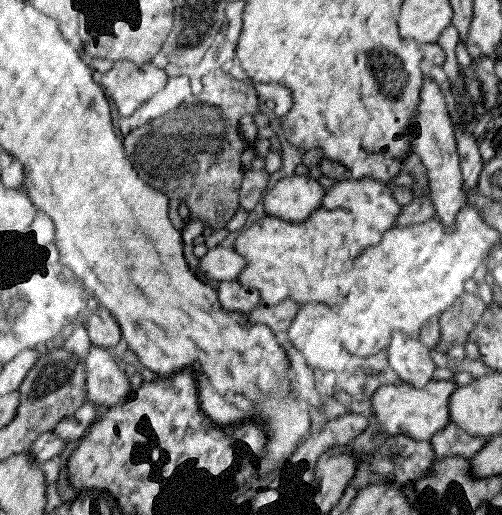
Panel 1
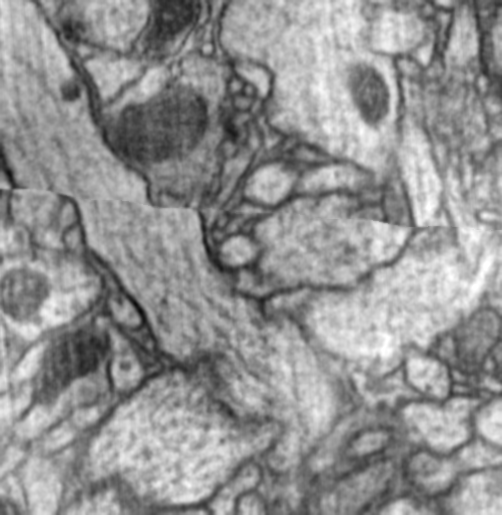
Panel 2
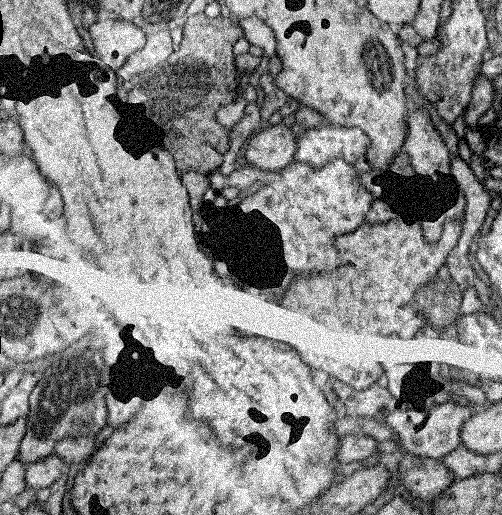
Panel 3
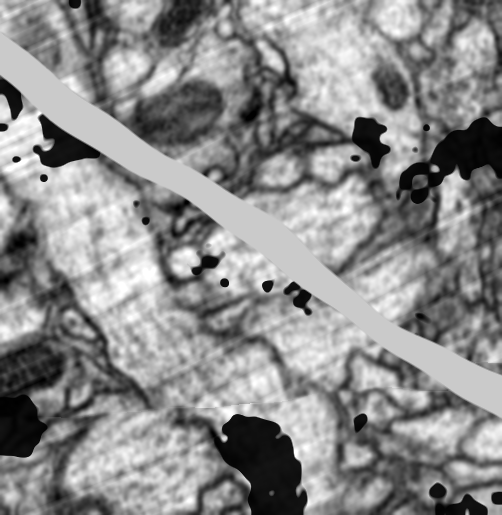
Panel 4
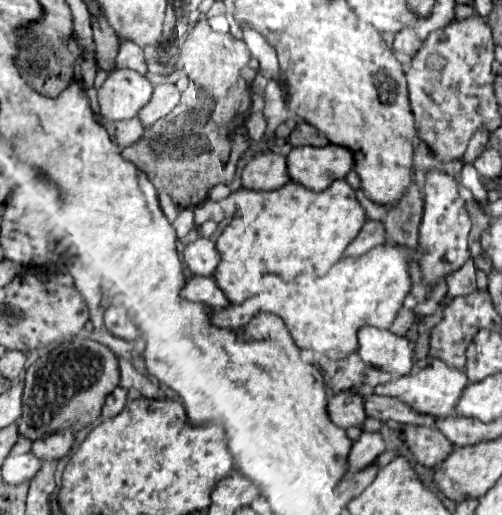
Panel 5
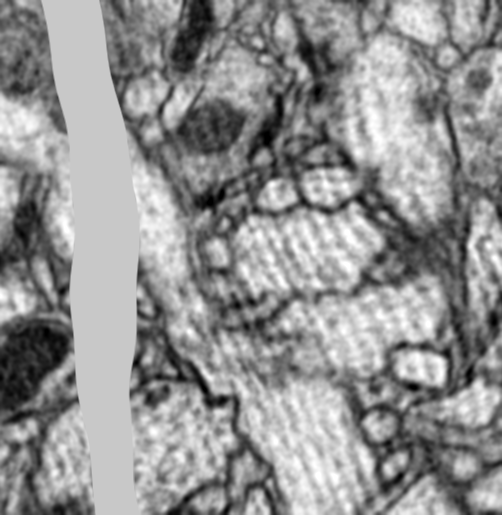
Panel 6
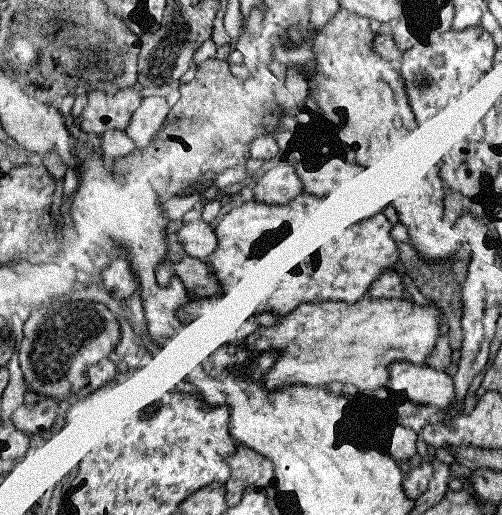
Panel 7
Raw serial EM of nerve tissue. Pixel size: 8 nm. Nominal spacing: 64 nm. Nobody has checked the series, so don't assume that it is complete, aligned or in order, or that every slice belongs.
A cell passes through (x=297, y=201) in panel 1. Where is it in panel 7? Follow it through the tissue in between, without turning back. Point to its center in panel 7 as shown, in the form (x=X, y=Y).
(x=281, y=184)

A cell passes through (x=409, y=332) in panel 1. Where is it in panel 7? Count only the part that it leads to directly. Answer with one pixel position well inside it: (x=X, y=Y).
(x=318, y=342)

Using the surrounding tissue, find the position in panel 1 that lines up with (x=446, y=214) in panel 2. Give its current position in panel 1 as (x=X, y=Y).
(x=468, y=200)

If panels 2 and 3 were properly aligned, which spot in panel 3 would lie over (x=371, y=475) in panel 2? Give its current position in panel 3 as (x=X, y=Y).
(x=354, y=483)

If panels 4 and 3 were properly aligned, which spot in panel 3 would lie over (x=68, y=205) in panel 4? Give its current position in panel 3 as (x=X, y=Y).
(x=101, y=176)

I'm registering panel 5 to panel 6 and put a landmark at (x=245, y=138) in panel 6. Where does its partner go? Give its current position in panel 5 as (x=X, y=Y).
(x=221, y=119)

